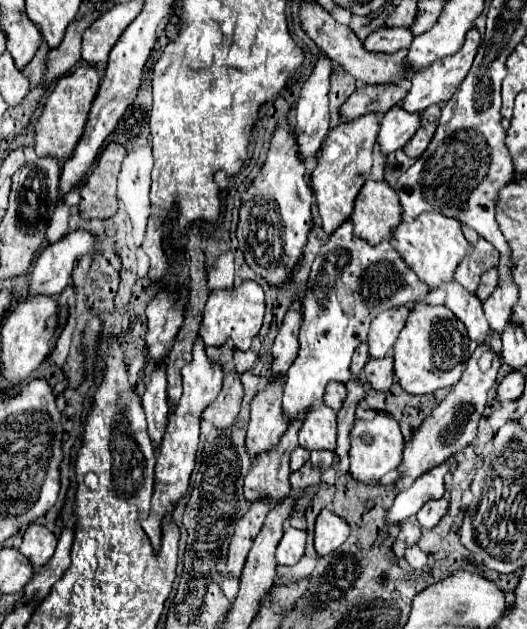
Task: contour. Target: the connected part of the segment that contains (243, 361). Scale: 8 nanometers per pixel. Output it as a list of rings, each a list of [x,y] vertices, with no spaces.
[[[246,350],[246,352],[234,352],[234,364],[236,364],[236,372],[242,374],[246,370],[250,370],[258,360],[258,354],[252,352],[252,350]]]

